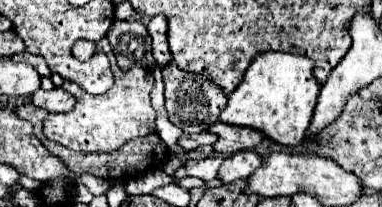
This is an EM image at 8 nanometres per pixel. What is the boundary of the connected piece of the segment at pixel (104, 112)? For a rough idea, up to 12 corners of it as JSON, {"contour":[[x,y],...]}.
{"contour":[[110,43],[114,85],[76,97],[70,113],[50,113],[44,135],[82,153],[112,153],[156,129],[152,73],[122,71]]}

